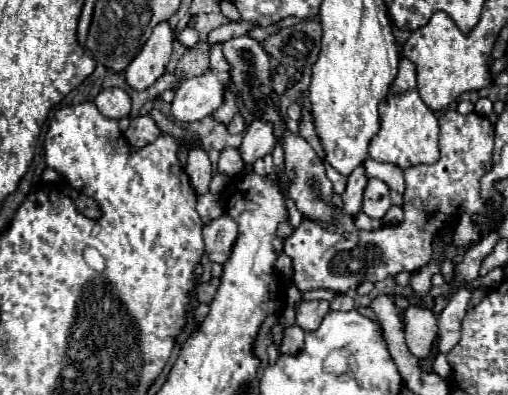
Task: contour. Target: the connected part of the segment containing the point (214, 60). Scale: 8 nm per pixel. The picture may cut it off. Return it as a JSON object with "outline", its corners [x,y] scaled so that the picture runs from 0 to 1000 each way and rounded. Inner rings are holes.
{"outline":[[[437,111],[419,116],[415,137],[411,137],[411,177],[396,192],[384,197],[368,197],[344,233],[344,253],[337,263],[337,289],[348,309],[384,309],[384,304],[400,304],[404,294],[419,289],[435,263],[439,263],[439,233],[443,218],[451,213],[455,192],[451,192],[451,157],[443,152],[437,132]]]}

